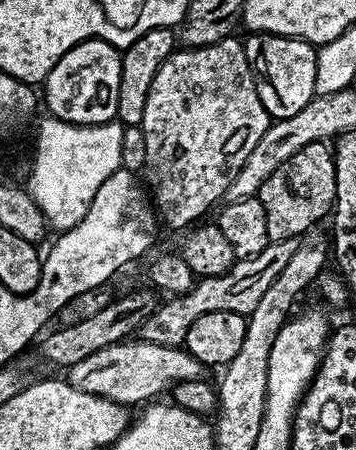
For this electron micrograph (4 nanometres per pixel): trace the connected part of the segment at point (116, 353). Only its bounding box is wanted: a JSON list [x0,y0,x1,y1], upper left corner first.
[67,340,202,408]

